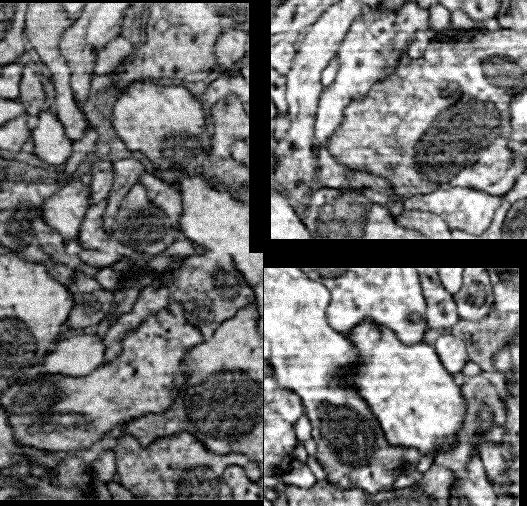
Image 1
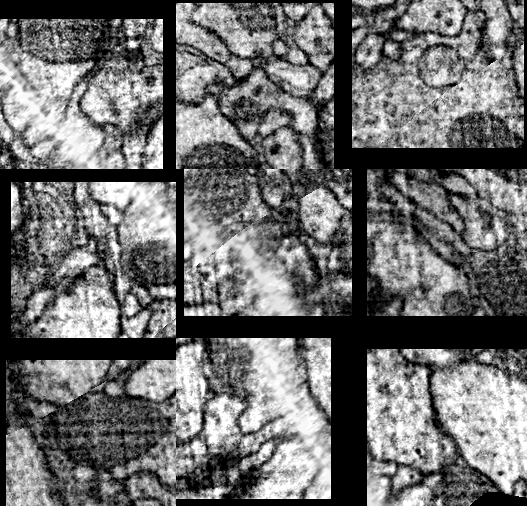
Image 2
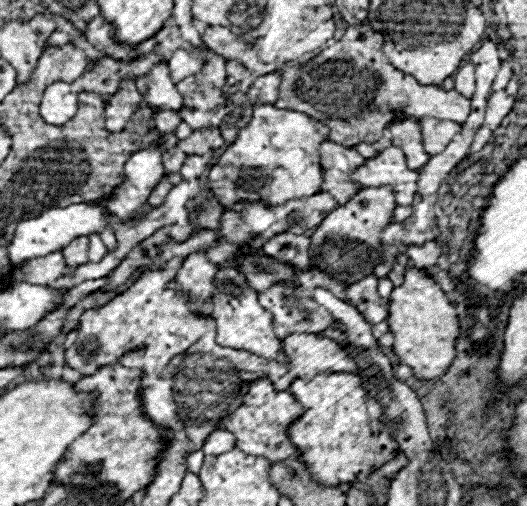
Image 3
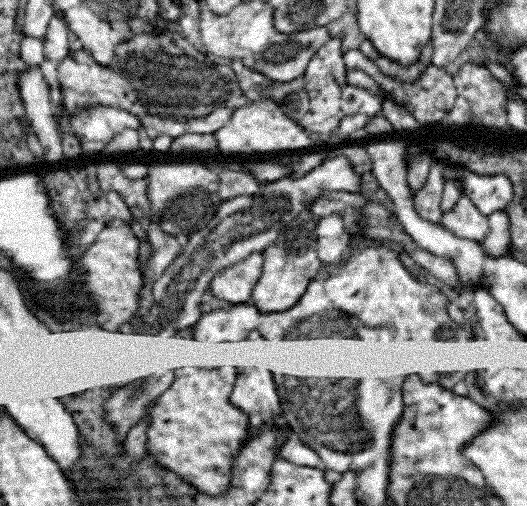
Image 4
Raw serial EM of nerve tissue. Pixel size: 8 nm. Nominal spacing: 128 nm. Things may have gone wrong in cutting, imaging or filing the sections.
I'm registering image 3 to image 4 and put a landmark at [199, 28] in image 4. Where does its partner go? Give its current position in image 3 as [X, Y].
[323, 23]

